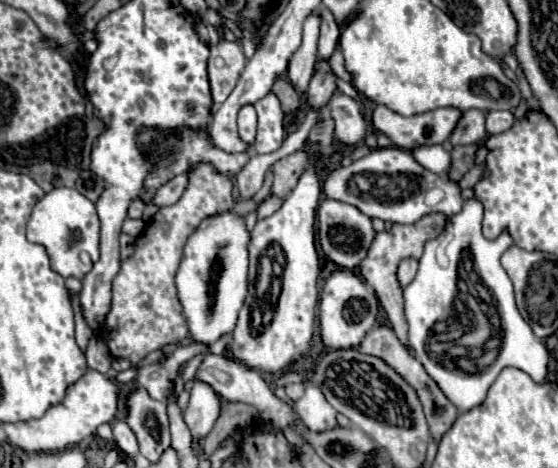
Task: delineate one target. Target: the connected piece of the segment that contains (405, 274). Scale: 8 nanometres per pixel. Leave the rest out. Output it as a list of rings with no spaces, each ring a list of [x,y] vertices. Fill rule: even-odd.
[[[411,257],[409,259],[403,259],[399,263],[399,271],[397,271],[397,277],[399,277],[401,287],[407,287],[413,281],[415,273],[417,273],[417,259],[411,259]]]

